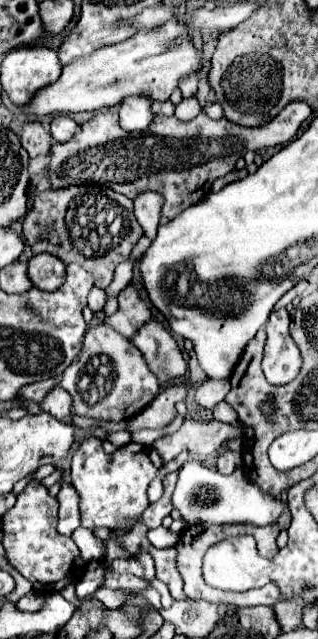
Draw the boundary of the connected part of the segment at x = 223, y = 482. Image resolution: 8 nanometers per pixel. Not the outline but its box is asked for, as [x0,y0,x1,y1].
[173,462,287,526]

